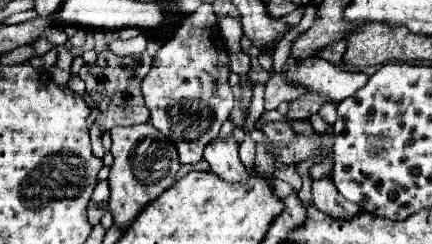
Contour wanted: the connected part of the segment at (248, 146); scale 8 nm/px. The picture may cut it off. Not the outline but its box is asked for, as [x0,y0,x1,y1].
[239,133,255,170]

